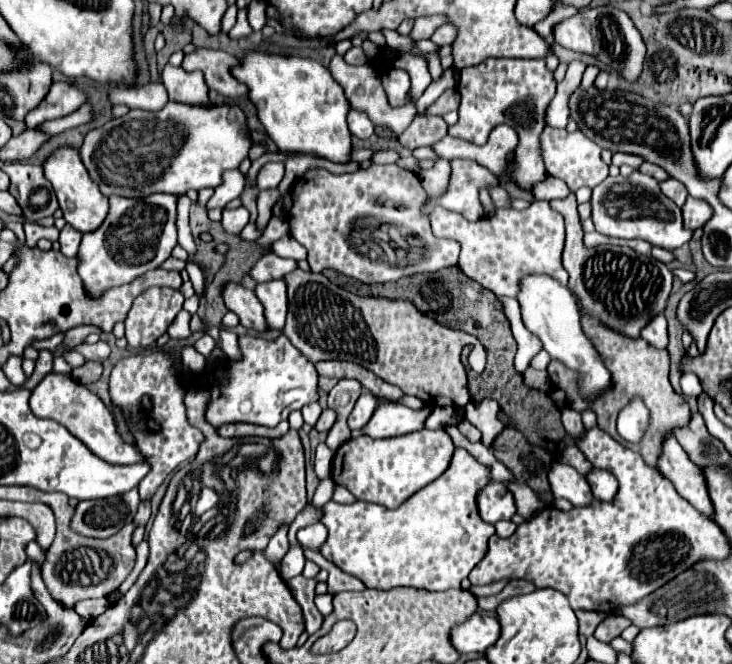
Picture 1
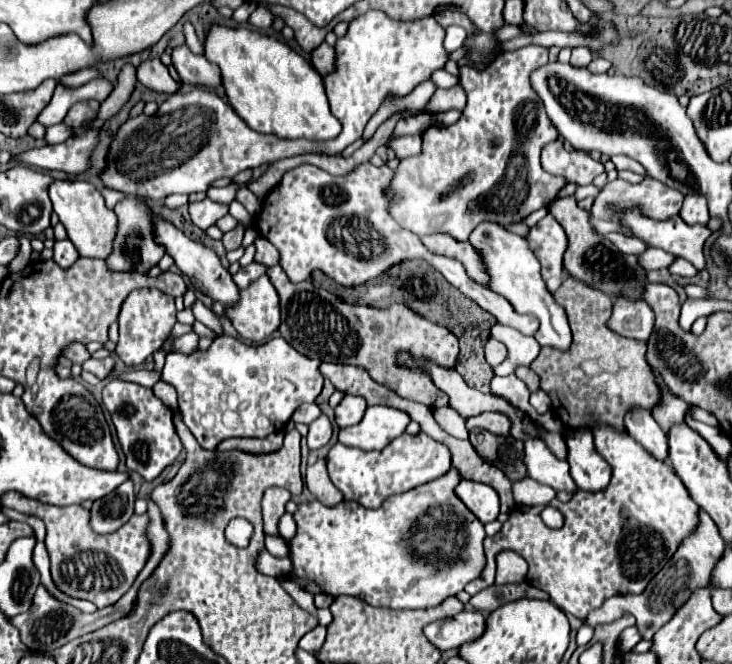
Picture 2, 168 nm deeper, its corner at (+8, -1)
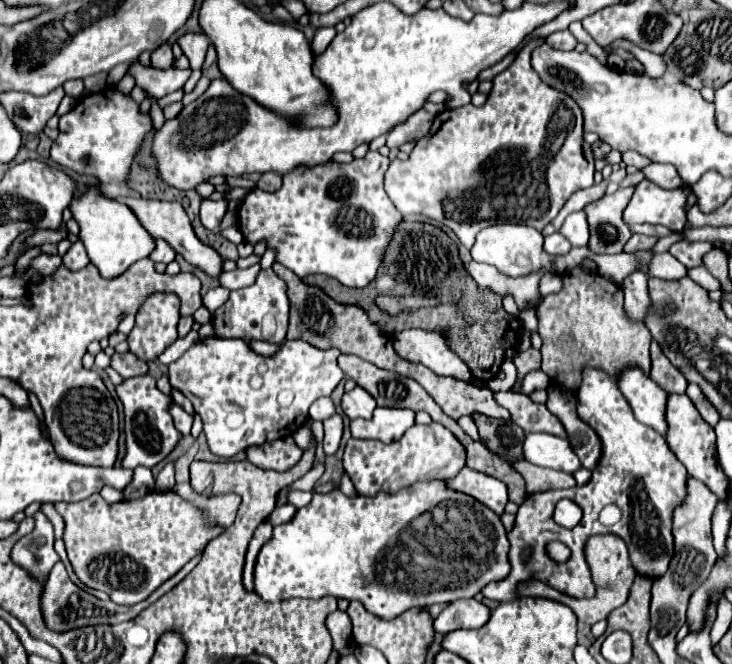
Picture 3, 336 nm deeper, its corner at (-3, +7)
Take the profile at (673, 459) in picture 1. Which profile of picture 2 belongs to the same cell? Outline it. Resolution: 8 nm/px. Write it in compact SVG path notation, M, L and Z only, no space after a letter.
M633 409L625 415L625 427L627 433L643 445L643 449L653 455L657 461L667 463L669 461L669 445L667 435L661 431L657 421L653 419L651 411L645 409Z

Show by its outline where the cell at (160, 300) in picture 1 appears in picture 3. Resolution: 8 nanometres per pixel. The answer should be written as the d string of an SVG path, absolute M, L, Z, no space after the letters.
M150 295L136 315L136 325L128 335L130 351L144 359L156 361L168 345L178 339L176 325L180 319L180 299L176 295Z

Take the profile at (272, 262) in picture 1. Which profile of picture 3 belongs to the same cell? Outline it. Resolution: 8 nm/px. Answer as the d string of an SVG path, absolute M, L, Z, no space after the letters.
M252 265L248 269L234 269L230 273L222 273L218 277L218 281L220 281L222 287L226 287L230 291L232 289L242 289L242 287L248 287L248 285L254 283L258 271L260 271L260 265Z

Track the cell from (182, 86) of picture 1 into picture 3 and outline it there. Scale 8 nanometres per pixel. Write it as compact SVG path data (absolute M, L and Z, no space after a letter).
M162 43L158 49L152 51L152 67L156 69L170 69L174 63L172 47L168 43Z

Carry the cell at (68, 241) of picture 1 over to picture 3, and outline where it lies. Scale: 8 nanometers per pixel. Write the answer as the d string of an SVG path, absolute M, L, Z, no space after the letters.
M82 241L74 243L74 245L70 247L70 251L62 257L62 265L64 265L66 269L70 269L70 271L80 271L80 269L84 269L88 263L90 263L90 259L88 259L88 255L86 255L86 249L84 249Z

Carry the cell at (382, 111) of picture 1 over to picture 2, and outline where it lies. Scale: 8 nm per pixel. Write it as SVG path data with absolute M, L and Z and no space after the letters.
M321 43L313 53L311 53L311 65L321 73L329 75L335 71L335 49L329 47L327 43Z

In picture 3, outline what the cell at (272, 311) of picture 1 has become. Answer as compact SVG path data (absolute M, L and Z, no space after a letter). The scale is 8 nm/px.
M264 269L258 273L256 281L250 287L232 291L228 301L214 311L214 335L224 339L242 339L242 341L268 341L282 345L288 331L288 295L286 283L272 271Z

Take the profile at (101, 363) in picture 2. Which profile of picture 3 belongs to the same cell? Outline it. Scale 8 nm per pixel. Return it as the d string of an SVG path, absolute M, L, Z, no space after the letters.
M114 353L112 355L112 369L116 369L124 379L128 379L128 377L138 377L138 375L148 373L148 363L138 359L132 353L122 353L122 355Z

